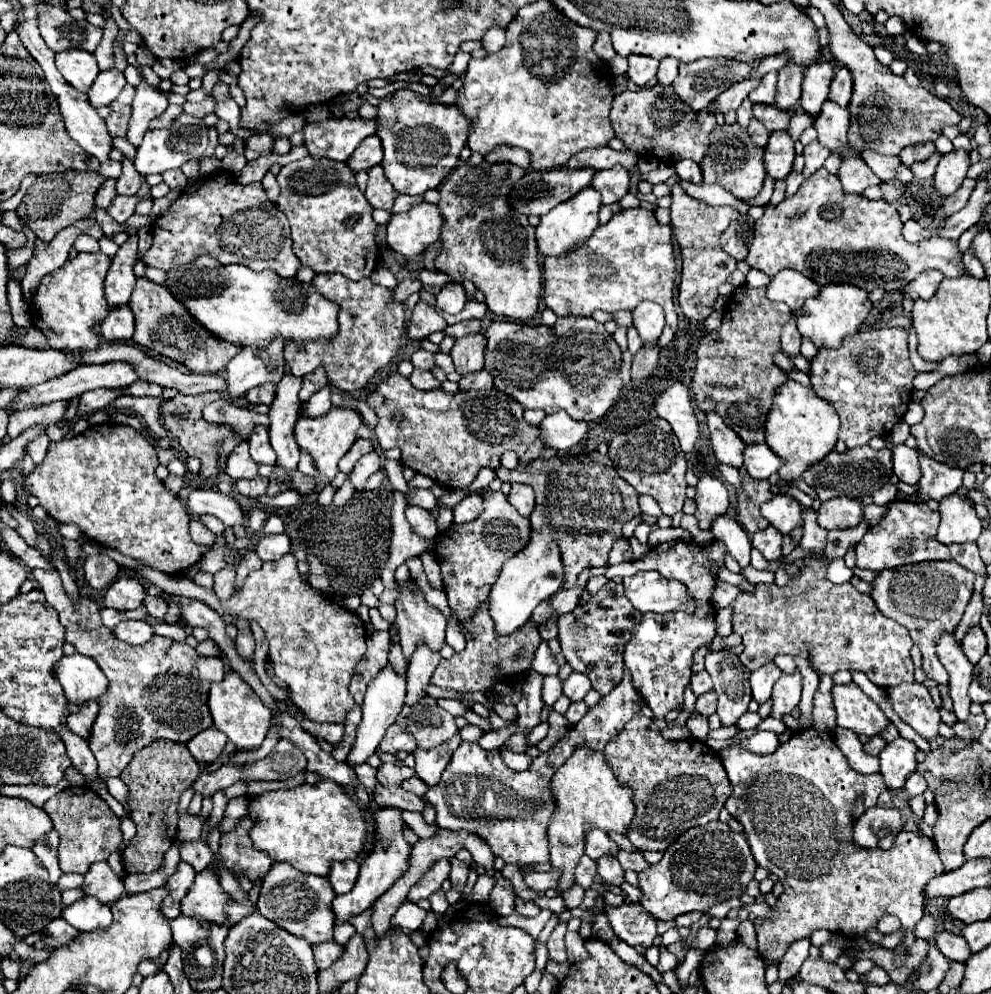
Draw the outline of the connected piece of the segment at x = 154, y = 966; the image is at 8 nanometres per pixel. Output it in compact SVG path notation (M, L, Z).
M172 945L164 951L164 958L160 956L157 960L142 960L137 968L137 972L140 973L144 978L151 974L155 974L161 966L159 964L163 965L163 963L166 963L171 947Z

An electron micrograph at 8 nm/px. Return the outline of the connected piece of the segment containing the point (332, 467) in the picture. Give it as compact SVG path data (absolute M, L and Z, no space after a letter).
M333 406L325 416L319 416L319 418L299 418L297 424L295 424L293 436L295 436L297 444L313 456L319 474L325 480L333 480L335 474L337 474L337 462L347 454L347 450L355 442L357 428L361 424L363 424L361 414L357 414L355 410L345 408L345 406L343 408Z

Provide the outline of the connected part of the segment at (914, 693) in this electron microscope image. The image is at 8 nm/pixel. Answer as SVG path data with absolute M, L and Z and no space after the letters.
M905 682L897 686L883 686L889 694L893 710L903 722L917 730L925 740L933 740L939 734L939 710L929 694L929 690L919 682Z

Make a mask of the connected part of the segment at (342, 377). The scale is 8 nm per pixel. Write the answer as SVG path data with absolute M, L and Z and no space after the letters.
M329 272L329 274L315 274L313 278L313 288L323 294L327 300L335 302L339 306L339 334L333 340L307 340L307 342L297 342L297 340L287 340L285 342L285 362L291 366L291 374L303 378L305 374L313 372L317 366L323 366L327 370L327 378L333 382L333 388L345 394L353 394L361 388L367 386L367 382L373 378L373 374L387 366L391 362L391 358L397 354L399 350L399 340L405 328L405 308L403 302L395 300L395 292L383 286L373 284L369 278L363 280L349 280L345 276L341 276L339 272Z

